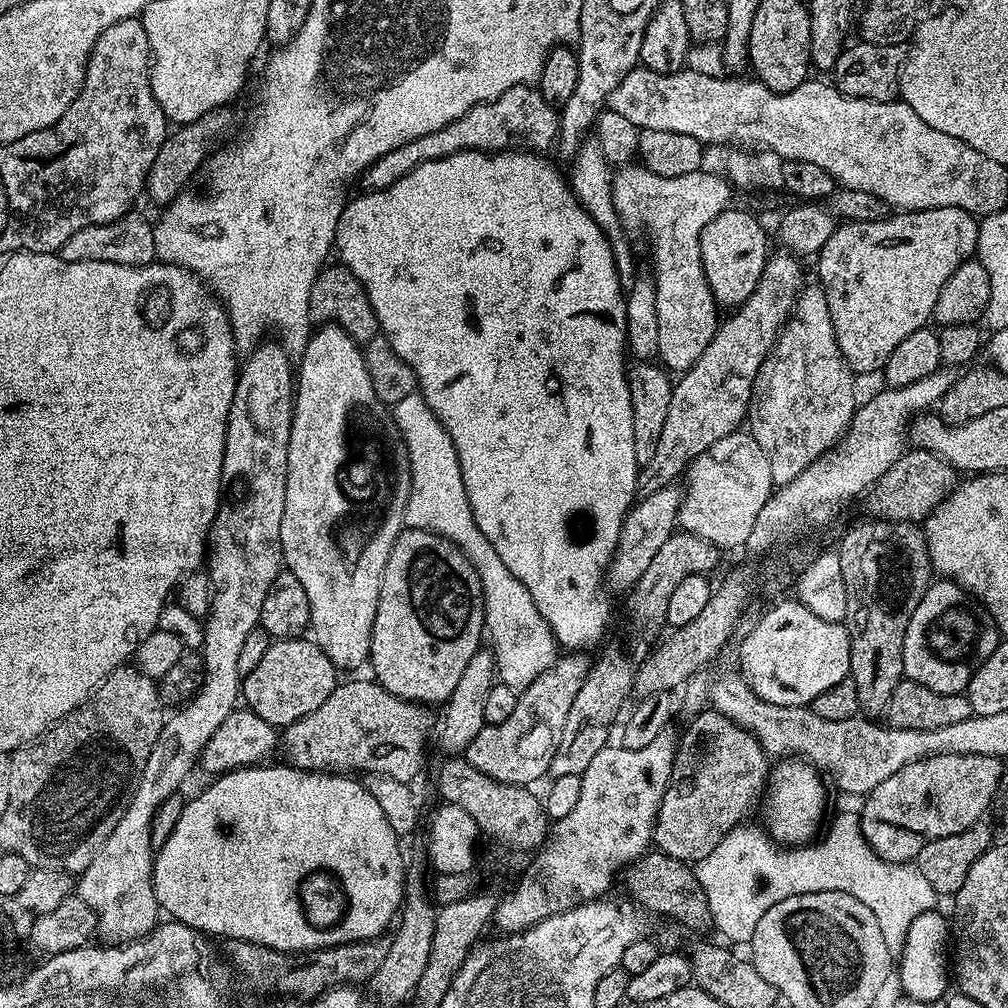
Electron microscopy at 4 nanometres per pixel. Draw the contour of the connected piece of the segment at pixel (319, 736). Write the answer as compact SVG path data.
M375 679L348 680L337 683L336 689L306 718L289 724L282 732L282 752L289 765L305 772L331 772L333 774L371 774L394 778L403 784L412 784L424 768L424 743L429 743L434 728L434 716L423 703L404 700L390 694Z

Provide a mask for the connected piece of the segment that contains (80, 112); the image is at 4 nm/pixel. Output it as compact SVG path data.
M139 19L114 22L114 26L110 26L110 30L102 30L98 42L94 42L94 50L86 66L84 85L78 98L74 98L70 110L66 110L66 114L62 114L62 118L58 118L52 127L36 132L37 137L52 138L59 149L73 146L84 148L84 204L64 204L64 208L60 208L60 204L52 204L56 220L60 220L60 212L64 212L64 224L68 224L71 234L72 228L82 230L82 226L87 224L105 224L128 215L133 211L135 204L132 203L145 191L151 163L170 133L170 121L164 117L162 106L158 106L154 98L151 58L150 42Z

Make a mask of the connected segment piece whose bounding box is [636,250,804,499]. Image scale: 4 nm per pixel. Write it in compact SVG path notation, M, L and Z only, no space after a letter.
M778 250L771 253L750 298L728 315L730 317L725 321L724 319L721 321L714 338L707 344L706 350L699 355L697 362L685 369L673 383L665 423L658 437L657 449L654 450L654 455L648 463L641 465L637 471L636 493L641 499L657 493L660 488L673 485L676 482L675 479L685 473L688 465L696 459L698 454L704 453L714 442L718 442L718 439L737 431L745 423L749 398L752 396L753 378L775 344L781 327L791 315L796 295L804 282L798 263L800 263L799 259L789 251Z

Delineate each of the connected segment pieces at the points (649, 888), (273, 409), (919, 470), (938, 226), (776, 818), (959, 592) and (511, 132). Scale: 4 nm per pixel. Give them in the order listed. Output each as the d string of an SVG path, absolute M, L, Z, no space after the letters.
M652 850L644 853L639 859L632 861L624 872L626 878L626 886L629 892L634 896L633 901L642 907L645 911L656 914L662 914L668 918L672 918L682 925L692 930L702 930L708 928L712 923L712 915L709 910L709 903L706 902L705 892L698 882L695 871L685 862L670 858L664 852Z
M260 342L255 345L247 353L248 361L243 361L242 367L239 369L236 377L236 389L234 390L234 398L232 405L228 411L228 429L226 430L226 438L224 439L224 475L223 483L228 484L232 488L241 488L240 501L237 504L221 503L217 514L216 522L212 526L211 533L207 542L206 552L206 568L210 573L210 587L212 590L212 601L208 604L208 614L203 621L204 644L202 647L202 655L204 658L204 682L200 686L200 691L188 701L187 704L177 707L176 712L165 719L162 730L158 734L158 742L154 742L154 750L150 750L150 758L146 758L146 770L142 770L142 778L138 782L138 786L134 790L134 794L130 798L130 802L117 815L116 825L114 830L110 830L110 834L105 840L99 841L96 853L92 856L92 861L83 865L82 871L78 876L78 883L75 885L75 895L80 897L82 902L86 902L86 906L90 906L90 910L96 915L96 923L98 925L98 936L101 936L105 945L111 946L114 944L127 944L130 940L139 940L148 935L153 928L157 927L158 919L156 915L161 915L162 909L160 903L156 900L154 894L154 886L152 885L152 861L154 859L154 849L152 846L152 823L154 822L154 814L158 810L158 806L162 806L162 802L166 802L166 798L177 795L181 791L180 787L184 784L184 779L192 772L192 767L197 767L200 759L200 751L206 746L206 742L214 734L214 730L218 730L218 726L222 726L222 722L226 722L226 718L237 711L238 701L242 696L242 678L238 674L238 657L242 651L242 646L246 643L246 634L250 634L250 630L257 628L262 614L262 602L266 602L266 594L270 590L270 586L274 582L274 578L284 568L284 551L282 550L282 514L286 514L286 474L288 473L288 443L290 442L290 430L292 429L292 405L294 403L294 364L290 359L288 352L285 350L283 343L275 342L276 344L264 344Z
M913 447L905 451L903 456L899 456L890 466L890 470L886 470L886 474L876 479L875 484L868 489L866 499L868 508L872 511L869 513L881 520L923 522L944 501L957 480L956 469L947 464L943 456L935 456L925 448Z
M942 206L900 210L885 215L882 220L849 220L830 234L815 261L820 271L818 283L826 294L826 306L830 306L836 341L853 373L883 369L890 354L894 354L894 346L898 346L902 338L910 338L914 330L925 327L933 319L932 311L942 286L946 286L946 278L950 278L962 262L975 257L979 229L973 213L958 206Z
M784 758L771 769L762 809L768 815L767 831L786 846L803 846L817 835L816 823L824 812L824 784L821 773L807 762Z
M937 579L929 584L906 626L902 642L905 677L938 694L961 694L978 666L994 654L1001 639L994 618L975 596L953 580Z
M519 84L510 90L506 90L496 100L489 100L483 104L475 104L462 118L442 126L442 130L434 130L430 134L422 134L422 138L414 138L394 150L390 154L382 154L362 174L364 188L368 190L379 190L392 183L393 180L401 180L410 170L414 170L422 162L437 160L443 156L449 156L455 152L507 152L509 150L548 150L557 143L560 130L560 118L557 109L542 98L539 87L532 84Z

